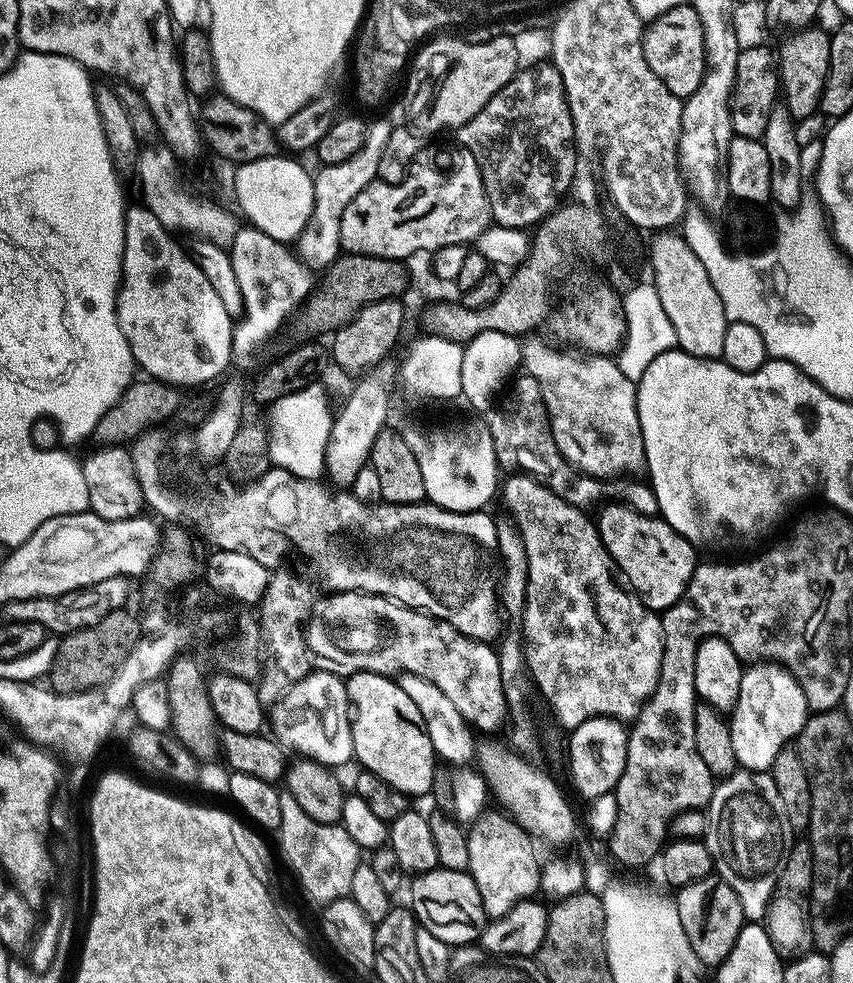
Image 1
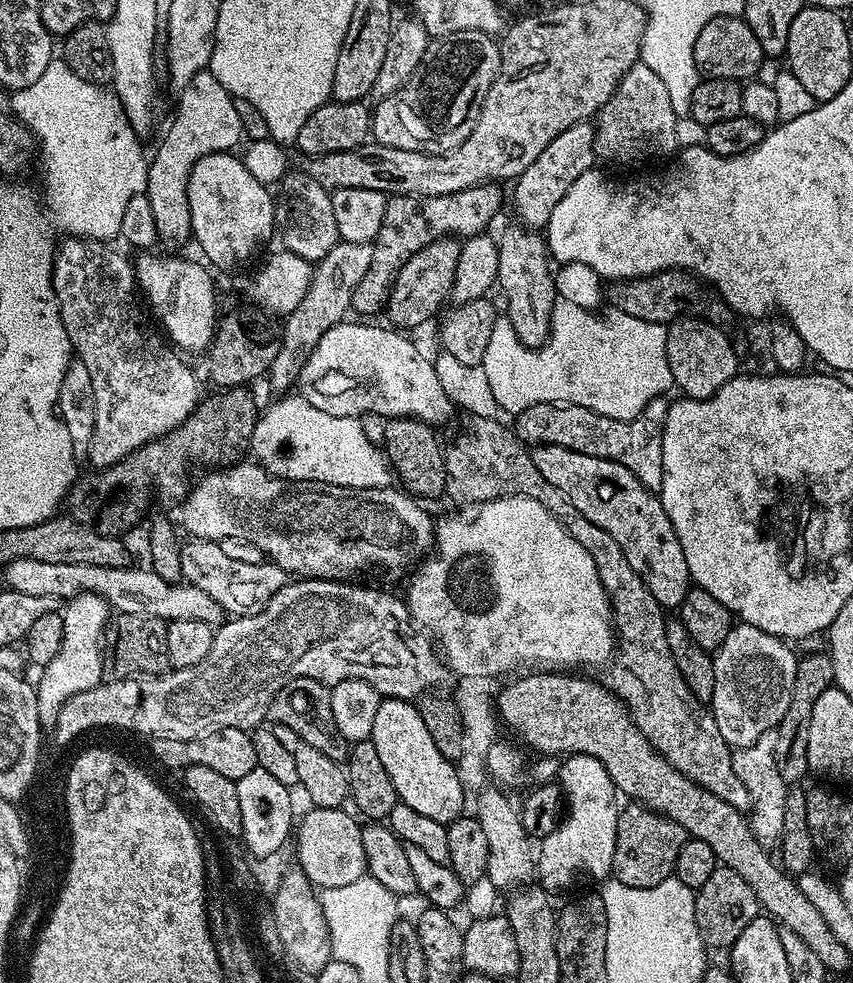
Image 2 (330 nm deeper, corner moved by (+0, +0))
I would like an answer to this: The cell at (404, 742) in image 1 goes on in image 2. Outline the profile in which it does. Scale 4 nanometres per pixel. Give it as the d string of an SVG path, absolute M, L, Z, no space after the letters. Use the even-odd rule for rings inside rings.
M381 699L378 712L374 714L370 739L378 750L378 758L382 758L382 766L386 766L386 774L390 774L390 782L394 782L399 803L445 826L465 811L466 795L457 765L438 754L438 746L434 746L434 738L430 738L430 730L426 730L426 722L422 722L422 714L415 703Z

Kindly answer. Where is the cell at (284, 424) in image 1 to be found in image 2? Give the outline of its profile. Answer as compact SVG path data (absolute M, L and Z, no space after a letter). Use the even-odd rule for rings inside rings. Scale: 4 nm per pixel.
M299 394L285 395L277 404L261 411L260 421L254 426L250 452L257 456L253 457L267 471L281 480L317 480L319 484L333 484L339 488L381 490L387 489L387 484L394 480L394 473L383 451L378 450L377 445L366 438L357 417L326 414L326 410L318 410L318 406L312 406Z

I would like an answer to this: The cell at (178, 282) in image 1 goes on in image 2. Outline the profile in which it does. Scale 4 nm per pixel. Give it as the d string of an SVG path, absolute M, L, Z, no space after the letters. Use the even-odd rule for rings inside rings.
M152 254L137 255L140 257L134 260L134 271L139 291L148 295L148 300L160 319L159 327L177 349L203 353L211 344L218 327L216 292L208 277L209 269L203 263L200 265L192 260L179 260L176 256L148 255Z

